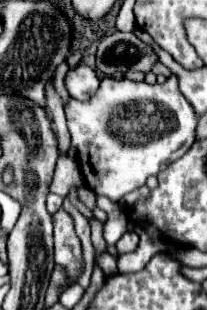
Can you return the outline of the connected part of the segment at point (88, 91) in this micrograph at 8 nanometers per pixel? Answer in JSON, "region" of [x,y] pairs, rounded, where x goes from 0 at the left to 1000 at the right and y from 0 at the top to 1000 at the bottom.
{"region":[[[377,210],[319,235],[309,274],[319,274],[319,294],[338,300],[338,313],[435,319],[454,306],[454,294],[483,281],[483,255],[473,255],[464,229],[444,229],[425,210]]]}

